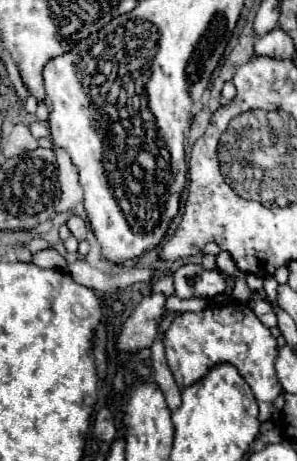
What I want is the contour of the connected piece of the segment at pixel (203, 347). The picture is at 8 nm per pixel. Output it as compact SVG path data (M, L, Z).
M227 303L221 307L207 307L199 313L181 313L167 329L167 365L179 389L185 389L203 379L213 367L229 363L237 367L239 375L251 387L259 405L259 421L269 421L273 401L281 393L281 383L275 373L277 341L271 331L255 317L249 305Z

